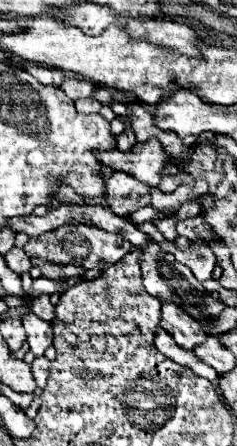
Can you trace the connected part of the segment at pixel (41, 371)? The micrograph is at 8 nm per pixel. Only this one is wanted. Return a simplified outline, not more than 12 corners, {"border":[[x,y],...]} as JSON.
{"border":[[37,357],[31,365],[37,387],[45,387],[49,359]]}

